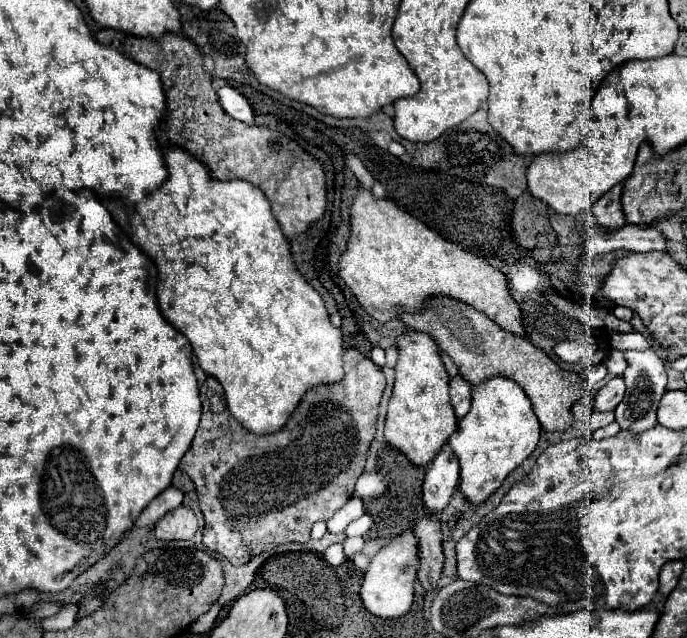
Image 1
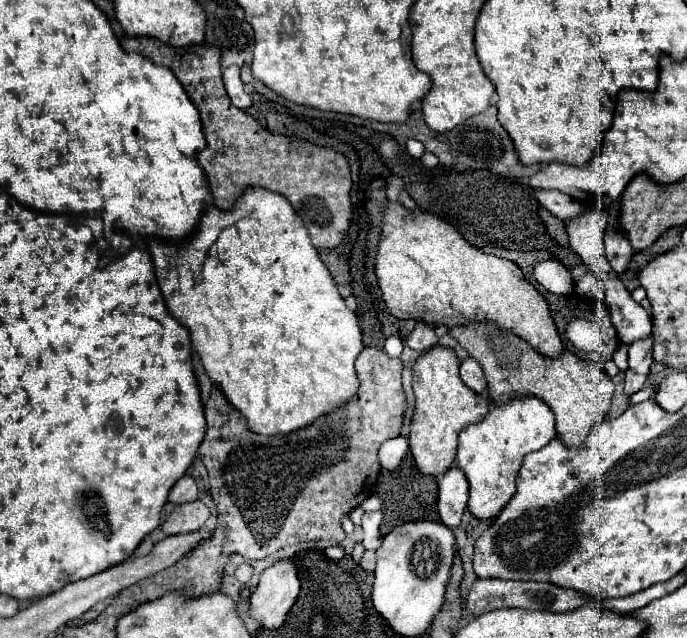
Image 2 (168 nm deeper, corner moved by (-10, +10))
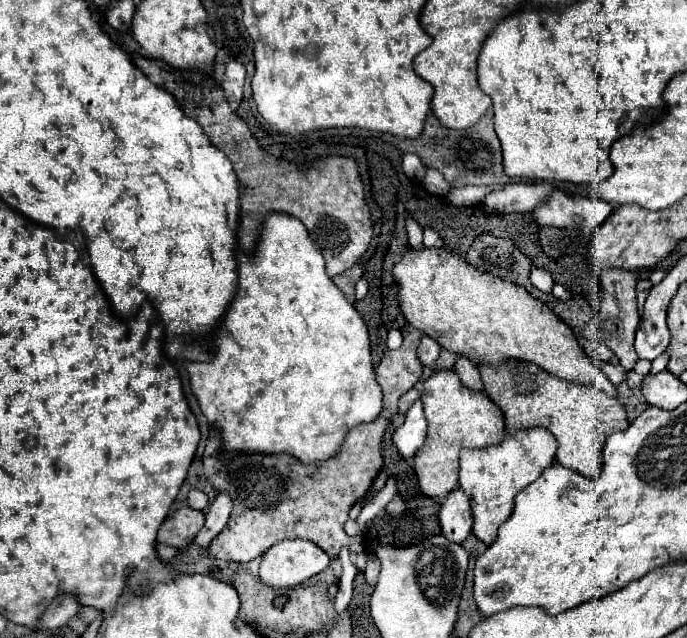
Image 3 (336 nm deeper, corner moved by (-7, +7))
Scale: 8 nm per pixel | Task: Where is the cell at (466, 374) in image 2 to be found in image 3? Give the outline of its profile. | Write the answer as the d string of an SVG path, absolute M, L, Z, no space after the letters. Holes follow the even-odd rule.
M459 357L459 361L455 363L453 371L459 375L459 379L461 379L461 383L465 387L475 389L475 391L483 391L483 381L481 381L481 375L479 375L479 369L471 359Z

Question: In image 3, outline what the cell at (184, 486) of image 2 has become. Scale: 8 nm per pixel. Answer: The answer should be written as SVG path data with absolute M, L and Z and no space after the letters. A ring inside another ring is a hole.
M195 487L189 489L189 495L187 495L187 503L189 507L195 507L195 509L205 509L207 505L207 495Z

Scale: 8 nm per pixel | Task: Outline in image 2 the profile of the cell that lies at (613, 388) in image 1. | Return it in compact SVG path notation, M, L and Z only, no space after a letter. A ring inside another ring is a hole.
M652 334L646 336L646 340L636 340L630 348L628 348L628 370L638 372L638 374L648 374L652 360L652 346L654 346L654 338Z

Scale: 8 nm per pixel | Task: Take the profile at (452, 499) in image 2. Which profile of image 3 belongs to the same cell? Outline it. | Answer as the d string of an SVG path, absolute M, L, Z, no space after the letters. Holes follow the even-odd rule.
M453 489L445 501L441 503L439 511L439 521L443 535L455 543L463 543L465 537L471 533L473 527L473 513L471 513L471 503L463 489Z

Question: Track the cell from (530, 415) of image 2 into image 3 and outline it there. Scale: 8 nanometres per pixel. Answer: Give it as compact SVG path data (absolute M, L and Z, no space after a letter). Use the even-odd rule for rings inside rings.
M525 427L515 435L505 435L493 447L461 449L459 453L459 487L467 493L473 507L473 533L483 543L493 543L497 529L513 511L513 497L533 483L555 459L557 441L545 427Z

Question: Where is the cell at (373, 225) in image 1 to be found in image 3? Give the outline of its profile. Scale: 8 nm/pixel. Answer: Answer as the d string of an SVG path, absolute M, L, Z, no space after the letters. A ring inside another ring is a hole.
M445 247L407 249L393 265L393 279L399 287L397 301L405 321L447 351L465 355L473 363L485 361L489 365L499 365L505 359L531 361L559 379L593 385L617 397L615 385L585 357L569 325L521 285L485 273Z

